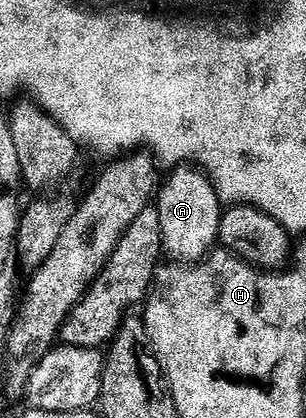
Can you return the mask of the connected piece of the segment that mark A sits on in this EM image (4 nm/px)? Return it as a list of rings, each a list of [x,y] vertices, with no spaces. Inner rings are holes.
[[[179,165],[169,172],[166,184],[159,186],[156,191],[156,206],[160,213],[160,229],[162,230],[162,246],[167,256],[171,255],[171,260],[187,259],[187,264],[193,265],[206,258],[215,250],[218,243],[218,230],[222,220],[224,204],[214,192],[214,186],[209,178],[197,166]]]

